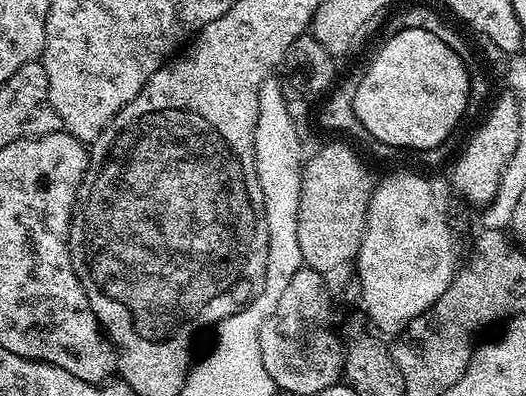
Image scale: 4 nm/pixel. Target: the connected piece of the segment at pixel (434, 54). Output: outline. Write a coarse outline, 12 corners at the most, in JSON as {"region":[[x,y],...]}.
{"region":[[393,31],[353,98],[377,144],[438,147],[465,119],[467,66]]}

